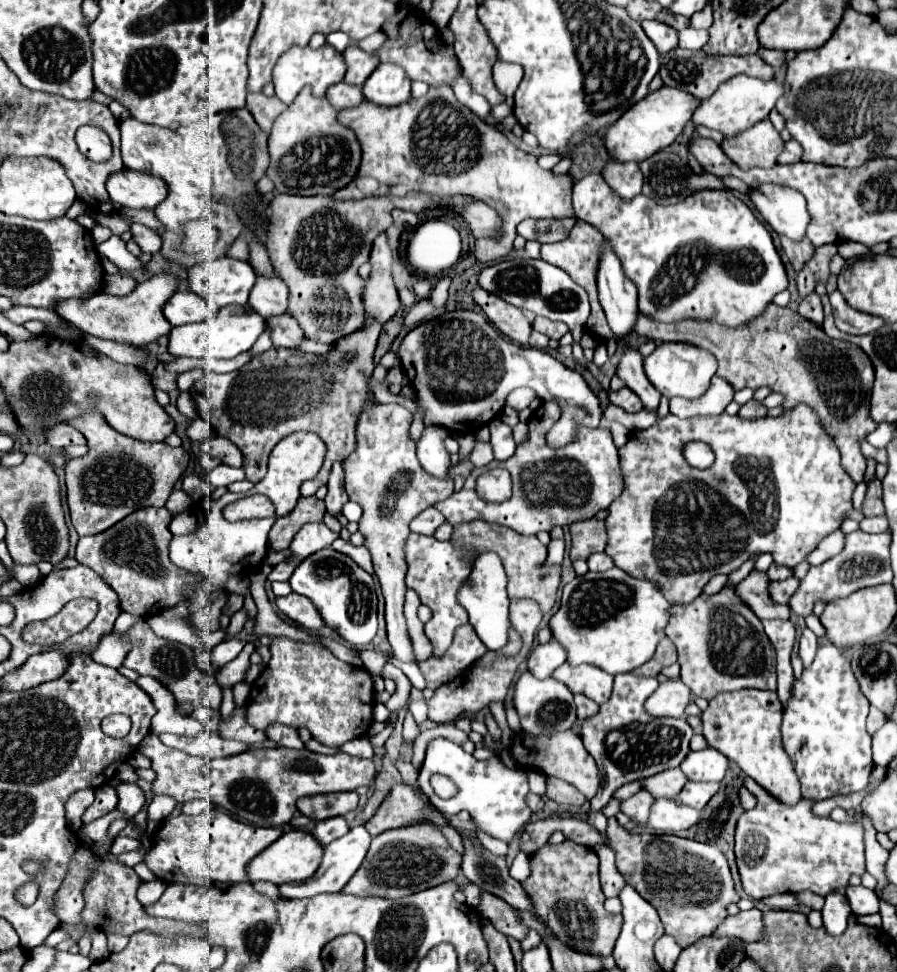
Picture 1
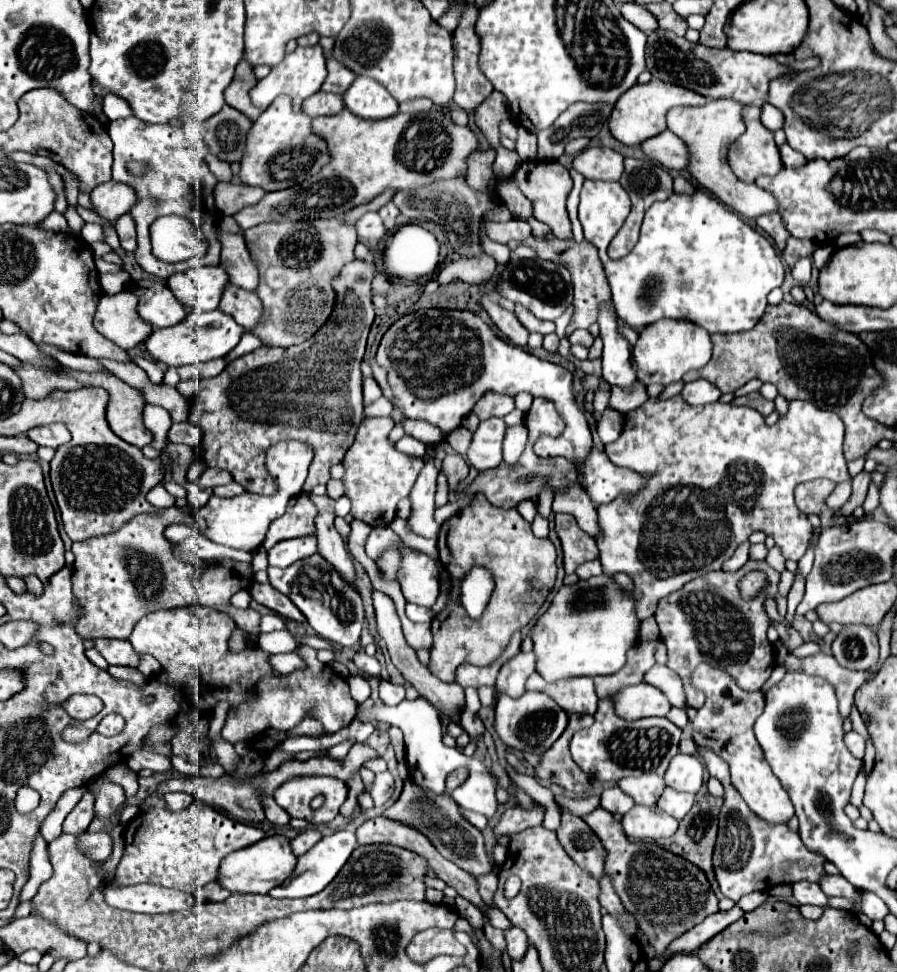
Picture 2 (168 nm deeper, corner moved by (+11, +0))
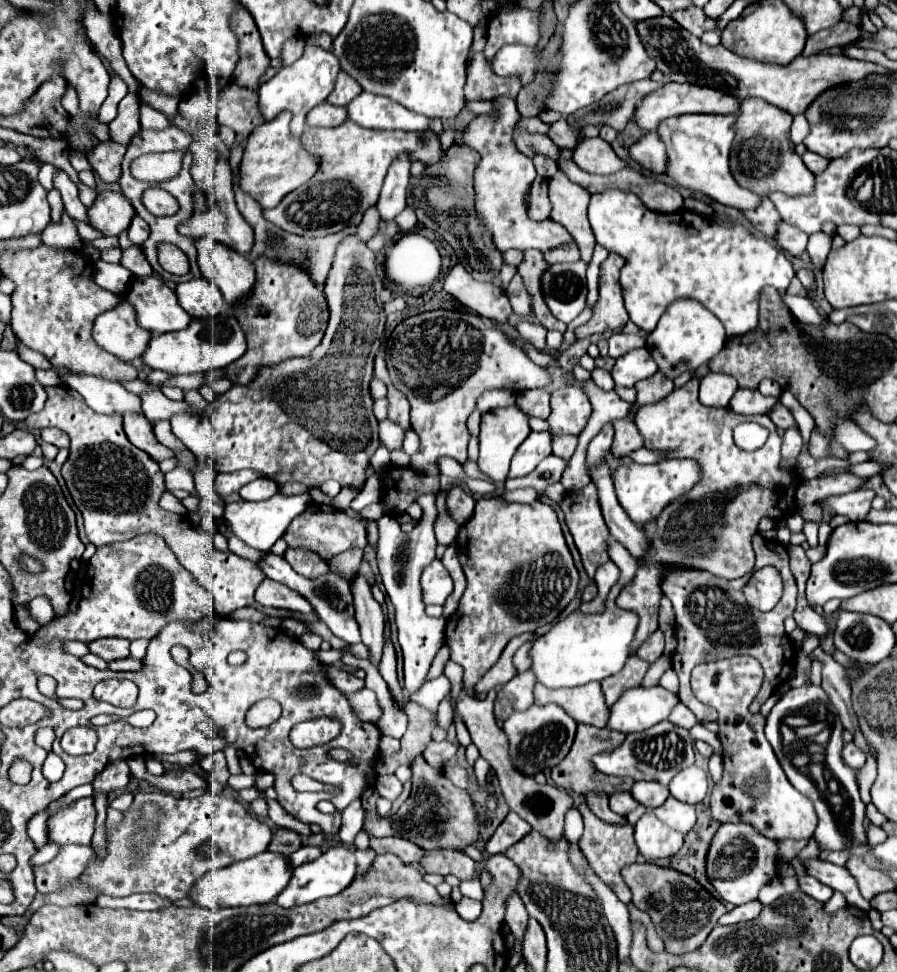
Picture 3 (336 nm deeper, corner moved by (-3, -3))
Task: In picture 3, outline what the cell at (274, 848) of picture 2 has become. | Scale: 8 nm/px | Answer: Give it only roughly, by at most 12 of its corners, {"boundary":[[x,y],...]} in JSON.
{"boundary":[[263,851],[205,873],[201,907],[271,903],[287,887],[287,857]]}

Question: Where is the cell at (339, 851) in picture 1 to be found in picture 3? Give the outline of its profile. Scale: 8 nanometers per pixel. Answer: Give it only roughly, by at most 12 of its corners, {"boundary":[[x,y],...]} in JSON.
{"boundary":[[329,847],[295,867],[281,907],[341,893],[357,871],[353,847]]}

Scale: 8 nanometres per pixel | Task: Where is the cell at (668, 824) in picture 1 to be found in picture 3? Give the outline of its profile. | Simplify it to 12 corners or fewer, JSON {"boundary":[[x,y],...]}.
{"boundary":[[651,811],[635,825],[639,853],[649,859],[675,855],[685,835]]}

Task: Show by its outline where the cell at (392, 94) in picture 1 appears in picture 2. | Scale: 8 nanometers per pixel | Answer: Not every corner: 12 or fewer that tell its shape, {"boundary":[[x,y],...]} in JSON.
{"boundary":[[371,78],[343,94],[351,114],[367,120],[399,112],[395,98]]}

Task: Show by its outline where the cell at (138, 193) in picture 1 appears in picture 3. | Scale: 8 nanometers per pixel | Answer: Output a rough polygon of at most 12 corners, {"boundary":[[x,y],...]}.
{"boundary":[[101,191],[87,209],[91,225],[119,235],[135,217],[121,191]]}

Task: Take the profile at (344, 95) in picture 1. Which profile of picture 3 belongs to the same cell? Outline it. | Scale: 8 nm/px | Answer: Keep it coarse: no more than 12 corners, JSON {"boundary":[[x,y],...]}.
{"boundary":[[317,105],[307,115],[309,127],[337,127],[345,123],[347,109]]}

